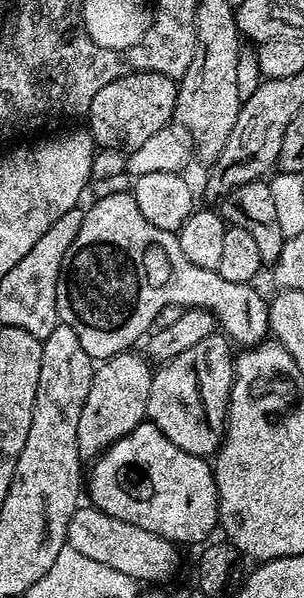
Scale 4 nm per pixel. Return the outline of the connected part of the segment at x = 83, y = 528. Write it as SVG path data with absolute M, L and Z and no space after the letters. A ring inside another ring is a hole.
M92 506L78 507L69 523L68 547L87 554L87 558L95 558L131 579L138 582L144 580L165 580L177 568L181 556L178 545L167 538L155 534L151 530L143 530L143 526L123 522L119 518L109 516Z

